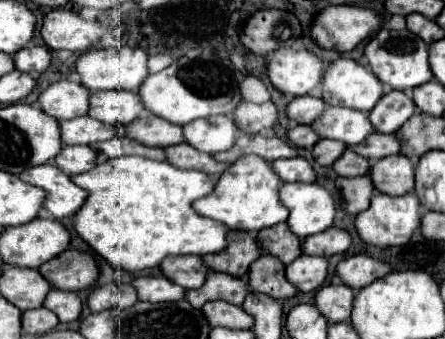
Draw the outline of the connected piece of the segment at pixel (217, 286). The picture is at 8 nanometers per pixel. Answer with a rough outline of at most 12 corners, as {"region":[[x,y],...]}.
{"region":[[211,271],[203,289],[187,291],[201,309],[217,299],[243,305],[249,287],[243,279]]}

